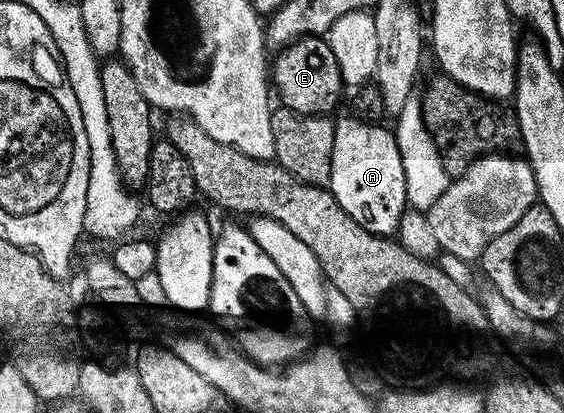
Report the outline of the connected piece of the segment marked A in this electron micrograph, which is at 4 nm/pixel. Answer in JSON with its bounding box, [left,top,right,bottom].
[328,113,408,237]

